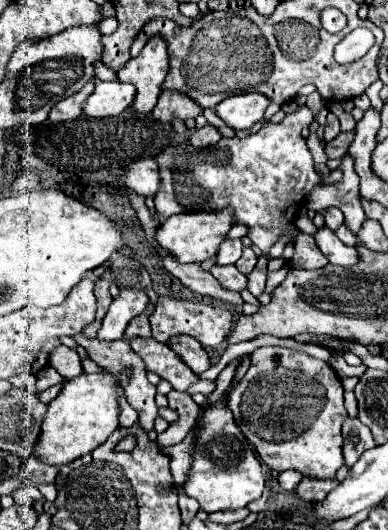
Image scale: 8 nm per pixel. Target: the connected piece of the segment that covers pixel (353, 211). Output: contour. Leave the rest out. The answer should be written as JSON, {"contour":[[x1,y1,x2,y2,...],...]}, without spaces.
{"contour":[[346,154,340,160,342,170,342,180,332,182,332,184,318,184,306,197,305,207,307,210,320,212,329,206,336,206,344,214,344,222,352,232,358,232,366,214,360,204,360,194,358,194,358,176,352,164,352,158]]}

